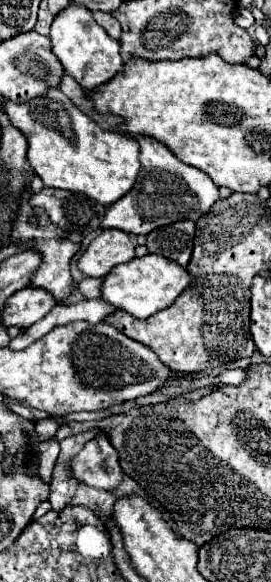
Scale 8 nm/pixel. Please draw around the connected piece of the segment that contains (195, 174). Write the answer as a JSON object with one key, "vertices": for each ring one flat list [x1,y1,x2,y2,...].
{"vertices":[[123,133,123,135,133,137,139,143,141,171,131,191,107,209,101,227,123,229,125,233,131,235,141,235,141,233,147,235,153,229,175,221,183,221,183,219,197,221,219,199,219,187,203,171,181,163,161,141,147,135,131,135,131,133]]}

